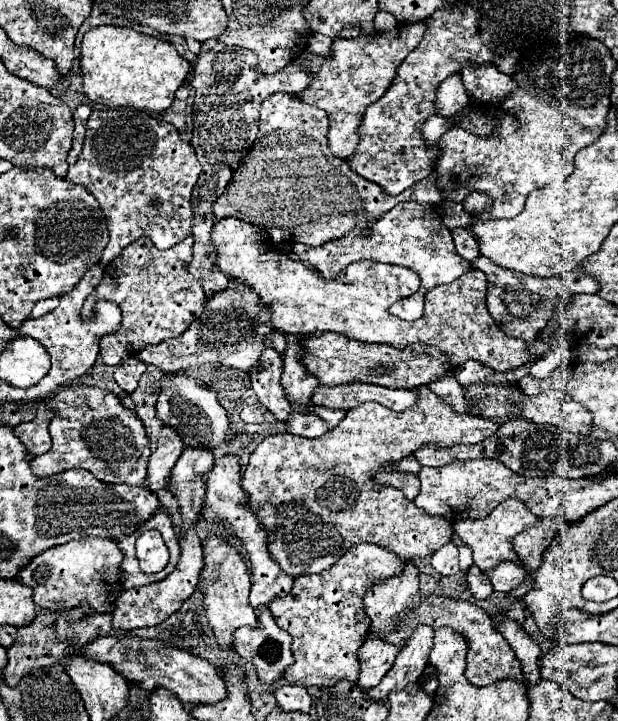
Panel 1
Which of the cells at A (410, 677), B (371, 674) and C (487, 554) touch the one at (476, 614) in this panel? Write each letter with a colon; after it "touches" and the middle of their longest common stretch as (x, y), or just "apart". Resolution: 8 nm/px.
A: touches (414, 630)
B: touches (392, 644)
C: apart

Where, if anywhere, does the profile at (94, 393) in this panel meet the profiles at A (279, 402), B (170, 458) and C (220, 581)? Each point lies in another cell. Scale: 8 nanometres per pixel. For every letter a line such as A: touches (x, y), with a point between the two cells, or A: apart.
A: apart
B: touches (147, 466)
C: apart

